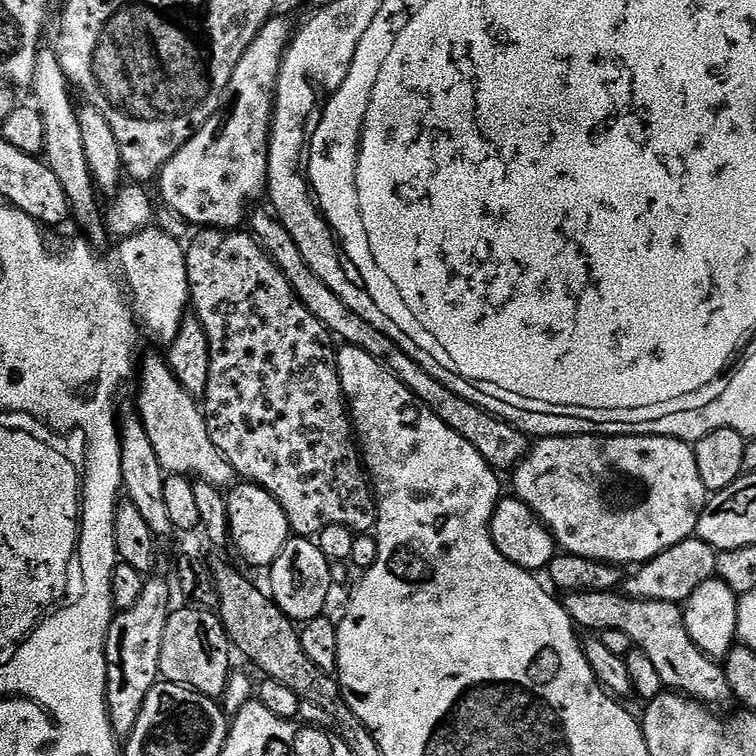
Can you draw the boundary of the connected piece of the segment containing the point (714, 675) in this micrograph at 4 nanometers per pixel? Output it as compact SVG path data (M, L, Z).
M620 590L569 592L562 603L577 629L589 628L592 634L622 631L628 636L631 643L654 662L654 670L658 670L658 678L665 689L679 690L701 702L729 699L728 679L723 667L694 646L694 638L690 638L686 630L681 605L661 600L637 600Z

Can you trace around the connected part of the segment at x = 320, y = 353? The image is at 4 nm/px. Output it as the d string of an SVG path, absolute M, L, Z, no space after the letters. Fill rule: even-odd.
M205 228L195 234L197 236L193 238L192 245L187 245L186 248L188 290L191 311L204 327L204 333L210 342L210 382L206 382L202 407L210 430L210 438L214 438L214 446L222 450L222 454L230 462L237 477L266 489L273 496L286 514L289 529L297 537L315 538L326 526L346 526L357 534L371 533L376 526L376 497L362 463L362 453L350 419L350 408L340 385L340 375L336 365L338 348L332 333L326 330L326 326L322 326L322 322L318 322L318 318L314 318L314 314L310 314L310 310L306 310L306 306L302 306L290 282L286 282L282 270L278 270L275 262L266 255L264 247L255 236L244 230L225 231L222 228Z

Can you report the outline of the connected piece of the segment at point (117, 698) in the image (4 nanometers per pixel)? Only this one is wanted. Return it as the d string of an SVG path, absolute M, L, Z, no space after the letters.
M153 575L145 579L142 594L128 608L117 611L112 618L106 642L106 694L108 695L108 717L117 738L126 738L142 714L146 694L161 679L160 655L162 634L170 605L168 605L168 584L162 577Z

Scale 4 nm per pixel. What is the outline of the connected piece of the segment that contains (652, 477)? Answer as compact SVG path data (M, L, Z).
M583 434L546 436L537 439L529 447L528 455L516 465L511 476L512 484L516 487L513 488L516 497L532 508L532 512L552 531L552 537L556 539L557 545L564 552L617 566L647 564L649 560L653 560L655 556L662 554L670 546L689 539L695 533L700 512L704 509L710 495L704 488L702 474L698 474L695 447L687 440L675 440L672 436L585 436Z

